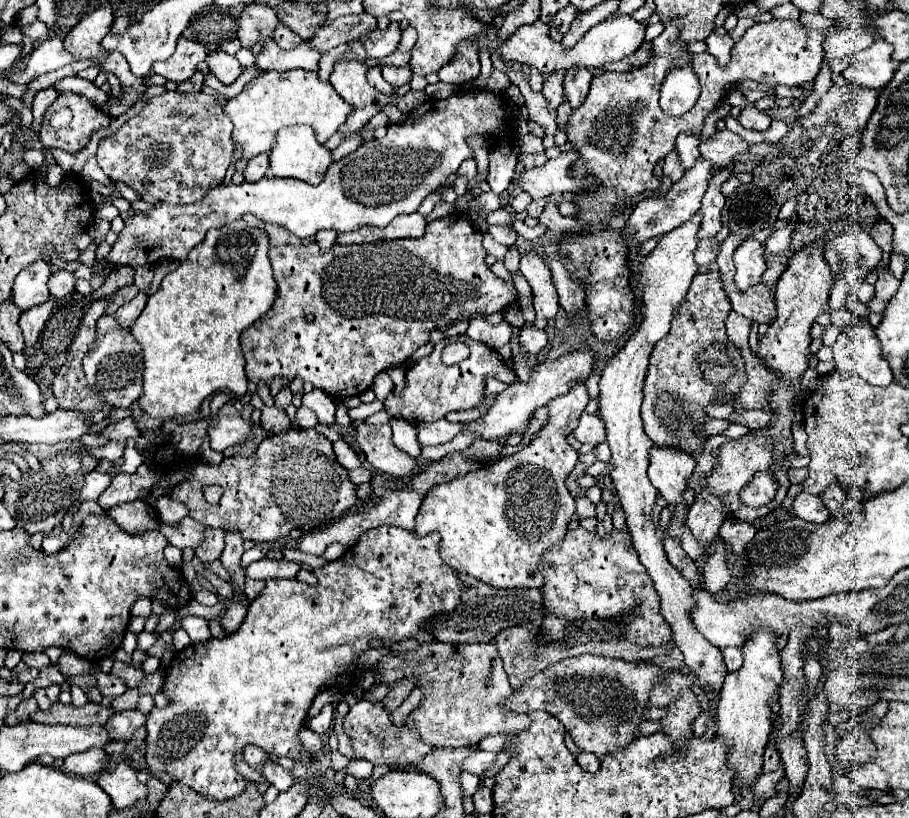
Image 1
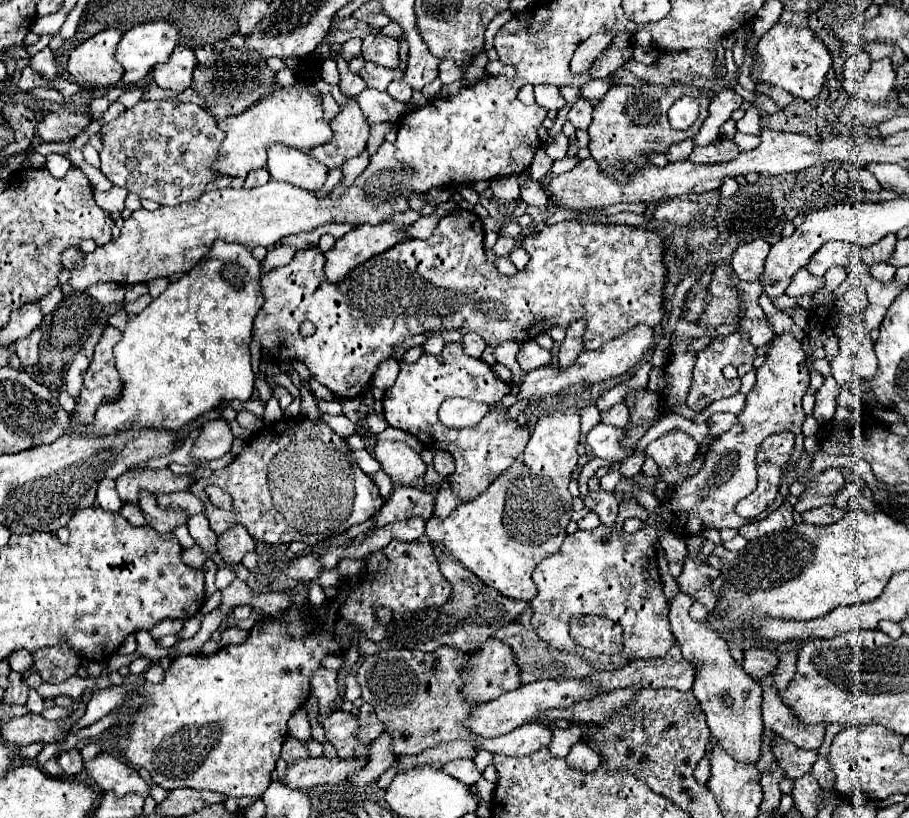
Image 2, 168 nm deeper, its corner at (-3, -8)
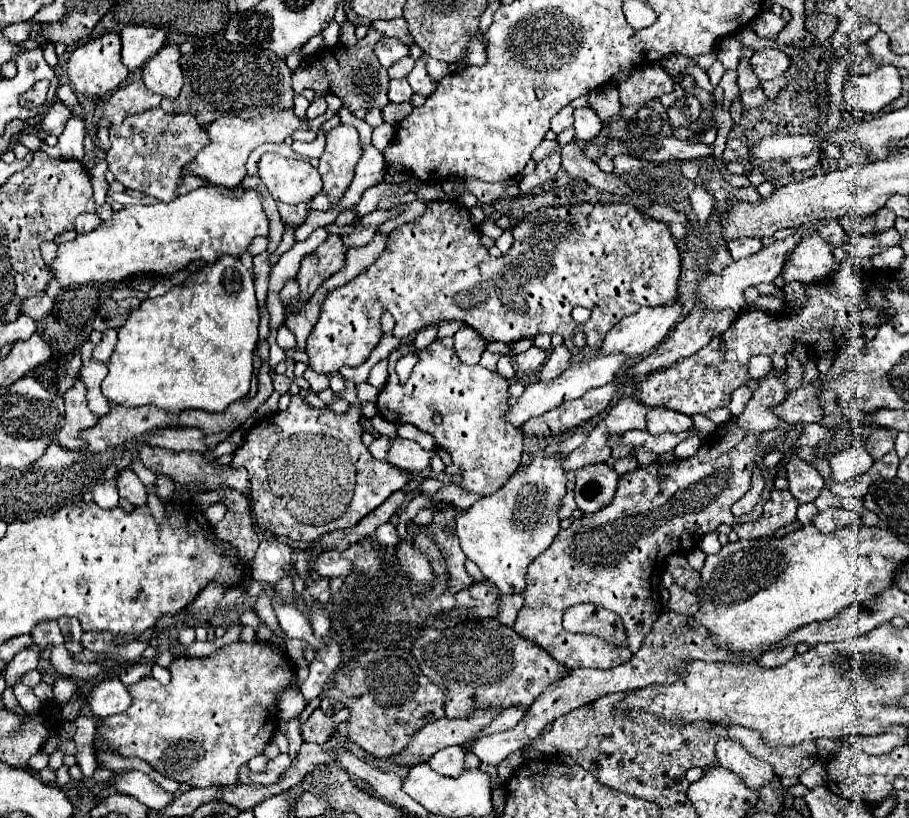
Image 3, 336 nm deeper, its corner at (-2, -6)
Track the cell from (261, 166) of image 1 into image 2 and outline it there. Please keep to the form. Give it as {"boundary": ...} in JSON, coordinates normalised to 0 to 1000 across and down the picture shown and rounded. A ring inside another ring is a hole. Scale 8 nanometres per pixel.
{"boundary":[[[292,205],[287,208],[278,208],[272,218],[270,218],[270,230],[281,230],[281,227],[289,227],[296,222],[296,210]]]}

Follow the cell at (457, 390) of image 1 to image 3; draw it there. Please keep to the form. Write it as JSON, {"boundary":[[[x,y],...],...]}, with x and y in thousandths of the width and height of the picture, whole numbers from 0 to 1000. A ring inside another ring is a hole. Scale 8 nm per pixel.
{"boundary":[[[480,416],[469,428],[455,430],[460,445],[453,452],[453,460],[447,467],[440,467],[433,447],[449,430],[455,430],[451,421],[427,435],[429,460],[414,489],[418,509],[433,518],[453,518],[477,533],[480,545],[491,550],[506,575],[504,594],[530,609],[539,606],[565,579],[576,553],[574,526],[557,516],[561,499],[559,465],[528,445],[515,447],[506,443],[499,425],[491,425]],[[477,509],[484,509],[484,516],[480,516]]]}

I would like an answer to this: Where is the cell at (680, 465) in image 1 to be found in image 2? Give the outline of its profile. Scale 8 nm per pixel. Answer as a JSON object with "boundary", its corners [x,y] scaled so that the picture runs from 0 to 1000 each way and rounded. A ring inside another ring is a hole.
{"boundary":[[[736,526],[721,540],[716,540],[710,550],[716,560],[721,560],[723,570],[740,570],[740,567],[758,567],[769,550],[769,543],[754,531],[751,526]]]}

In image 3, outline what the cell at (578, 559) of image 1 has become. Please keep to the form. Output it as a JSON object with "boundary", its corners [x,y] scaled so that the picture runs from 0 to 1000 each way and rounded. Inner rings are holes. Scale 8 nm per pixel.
{"boundary":[[[849,450],[836,467],[834,474],[827,479],[818,504],[812,511],[805,511],[799,518],[792,518],[783,531],[779,531],[761,560],[741,562],[737,567],[717,567],[713,572],[700,572],[693,579],[686,579],[680,587],[680,599],[671,619],[662,621],[653,628],[642,628],[638,636],[623,648],[616,648],[614,658],[607,667],[596,675],[583,692],[579,702],[579,721],[576,721],[576,741],[568,756],[568,773],[574,780],[581,780],[596,790],[609,807],[620,812],[625,819],[629,817],[675,817],[693,807],[700,795],[704,795],[708,780],[717,770],[719,760],[728,751],[726,736],[726,704],[733,697],[733,680],[744,675],[750,667],[759,670],[759,653],[761,653],[761,670],[768,667],[774,653],[785,650],[794,638],[810,641],[812,633],[803,626],[803,619],[814,611],[825,599],[825,584],[829,575],[829,565],[834,562],[834,533],[847,523],[860,523],[862,528],[869,526],[869,518],[858,513],[851,506],[854,494],[867,487],[865,474],[865,450],[854,452]],[[634,738],[656,738],[678,748],[686,765],[689,765],[689,785],[686,790],[673,790],[657,778],[638,778],[627,775],[618,768],[618,753],[623,743]]]}

